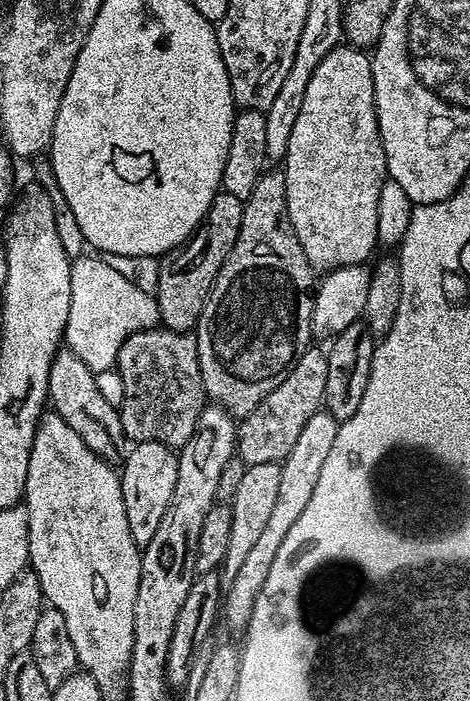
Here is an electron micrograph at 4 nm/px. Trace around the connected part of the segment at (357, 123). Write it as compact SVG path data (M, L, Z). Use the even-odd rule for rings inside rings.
M337 46L322 62L318 62L318 70L310 77L306 85L306 94L302 94L302 110L298 110L298 119L294 121L294 130L290 130L290 146L282 161L282 171L286 182L286 210L288 221L306 254L313 269L331 270L349 267L351 264L364 264L367 256L378 248L378 222L380 221L380 195L384 181L389 179L386 166L386 154L382 150L380 127L376 117L376 99L374 98L374 74L372 73L372 57L367 51L355 46Z

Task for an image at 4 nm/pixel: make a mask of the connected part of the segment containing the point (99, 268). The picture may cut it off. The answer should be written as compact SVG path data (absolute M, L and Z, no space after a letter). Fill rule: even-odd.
M85 254L72 260L70 270L70 314L64 327L63 343L71 349L94 373L115 369L118 350L122 342L135 332L155 328L160 324L160 311L153 294L138 290L129 279L122 278L117 270L100 260L99 255Z

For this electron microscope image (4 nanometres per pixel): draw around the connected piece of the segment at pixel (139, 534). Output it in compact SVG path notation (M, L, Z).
M136 442L131 447L132 453L123 457L124 468L119 469L120 485L126 506L126 522L130 522L130 534L142 550L150 538L154 538L162 523L162 514L166 514L166 506L170 506L174 482L178 482L178 456L173 449L158 442Z

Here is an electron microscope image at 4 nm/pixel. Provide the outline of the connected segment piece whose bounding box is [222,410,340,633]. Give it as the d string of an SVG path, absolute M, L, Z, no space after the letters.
M327 411L315 412L302 426L302 431L298 434L293 449L281 463L281 484L278 485L277 504L273 507L269 521L266 522L265 529L261 531L261 536L250 549L249 556L242 562L233 584L226 588L226 593L222 598L222 624L224 622L230 631L243 633L247 629L250 618L254 614L254 602L266 582L266 574L270 574L275 555L278 554L278 549L282 546L287 531L294 526L299 515L306 510L306 505L310 502L311 495L314 494L319 471L322 470L323 463L326 462L326 457L330 454L331 447L334 446L339 425L339 421Z

